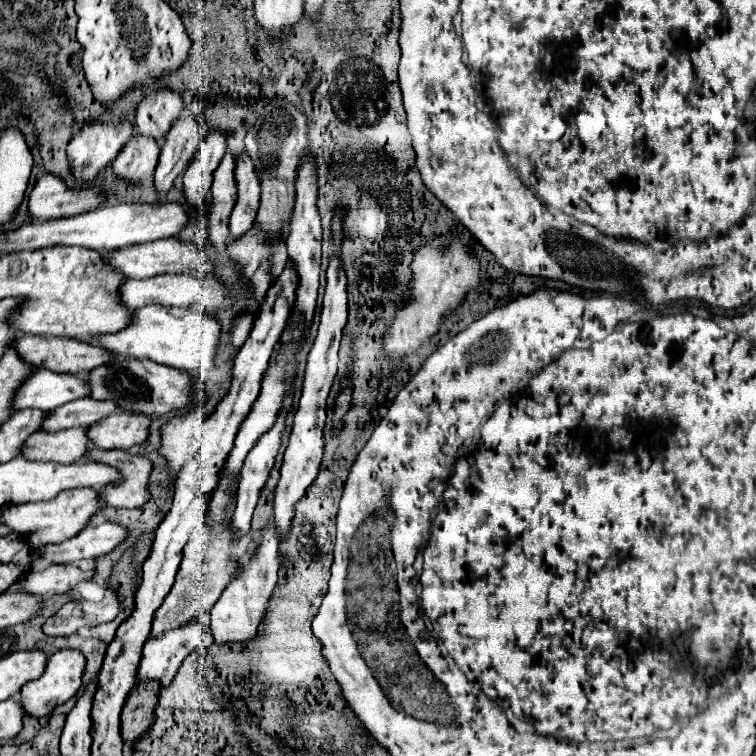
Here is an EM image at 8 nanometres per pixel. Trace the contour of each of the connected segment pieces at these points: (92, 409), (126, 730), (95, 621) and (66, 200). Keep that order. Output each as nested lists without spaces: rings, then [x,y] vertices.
[[[82,397],[76,399],[72,403],[66,403],[62,407],[58,407],[56,411],[52,411],[48,415],[48,419],[44,419],[44,423],[40,425],[40,431],[62,431],[62,429],[70,429],[70,427],[90,427],[92,423],[112,415],[118,407],[108,401],[94,401],[90,397]]]
[[[148,683],[148,687],[136,687],[122,707],[122,739],[134,741],[140,733],[144,733],[154,723],[154,709],[158,703],[160,691],[156,691],[156,683]]]
[[[108,589],[104,599],[98,603],[92,603],[92,601],[68,601],[68,603],[64,603],[52,617],[46,619],[46,623],[42,625],[42,633],[48,637],[68,637],[68,635],[76,633],[80,627],[96,627],[96,625],[108,623],[118,613],[120,613],[120,603],[114,597],[114,593]]]
[[[42,175],[28,197],[28,215],[36,221],[70,217],[92,211],[104,203],[104,197],[90,187],[68,189],[62,179]]]

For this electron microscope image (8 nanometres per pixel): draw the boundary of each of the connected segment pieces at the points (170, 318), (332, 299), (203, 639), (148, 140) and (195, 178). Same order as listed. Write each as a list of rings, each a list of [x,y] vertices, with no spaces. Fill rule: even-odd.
[[[148,305],[148,307],[140,307],[136,311],[130,311],[130,323],[128,327],[120,329],[118,333],[108,333],[108,335],[96,335],[92,337],[92,345],[98,345],[114,355],[124,355],[124,357],[136,357],[136,359],[152,359],[154,363],[162,363],[168,367],[176,367],[176,369],[184,369],[184,371],[192,371],[198,369],[200,373],[208,371],[212,367],[214,361],[214,353],[216,353],[216,345],[218,345],[218,331],[220,325],[214,317],[194,311],[190,307],[164,307],[164,305]]]
[[[338,255],[330,259],[328,267],[328,285],[326,295],[322,301],[322,313],[320,313],[320,327],[318,337],[314,341],[314,347],[308,355],[306,365],[306,377],[304,377],[304,391],[300,397],[298,411],[294,415],[294,429],[290,435],[288,449],[284,453],[284,465],[282,465],[282,477],[276,487],[276,499],[274,499],[274,515],[276,515],[276,533],[280,539],[288,535],[288,527],[294,517],[294,505],[300,501],[300,497],[306,493],[308,485],[316,479],[318,467],[322,461],[322,449],[324,449],[324,419],[326,419],[326,397],[330,393],[332,381],[336,377],[336,365],[338,365],[338,345],[342,337],[342,327],[348,319],[348,301],[346,301],[346,275],[340,267]]]
[[[194,617],[190,623],[184,623],[184,627],[178,627],[176,631],[164,631],[164,635],[156,637],[156,639],[148,639],[142,651],[142,661],[138,667],[138,681],[142,679],[158,679],[162,683],[162,687],[168,687],[172,677],[176,675],[180,663],[184,661],[184,657],[188,653],[192,653],[194,649],[200,647],[210,647],[214,643],[210,627],[206,627],[198,617]]]
[[[134,135],[122,153],[114,159],[112,169],[114,175],[130,181],[130,183],[144,183],[152,179],[154,167],[160,157],[160,145],[152,137]]]
[[[222,131],[208,133],[200,143],[196,159],[184,173],[184,197],[192,209],[202,211],[210,201],[212,173],[226,153],[226,135]]]

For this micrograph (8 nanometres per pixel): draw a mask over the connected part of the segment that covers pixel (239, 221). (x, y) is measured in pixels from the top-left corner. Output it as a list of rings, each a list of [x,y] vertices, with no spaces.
[[[246,153],[240,157],[240,163],[236,165],[236,187],[238,197],[228,223],[230,239],[238,239],[240,235],[244,235],[244,231],[248,231],[254,225],[260,201],[260,179],[254,173],[254,165]]]

